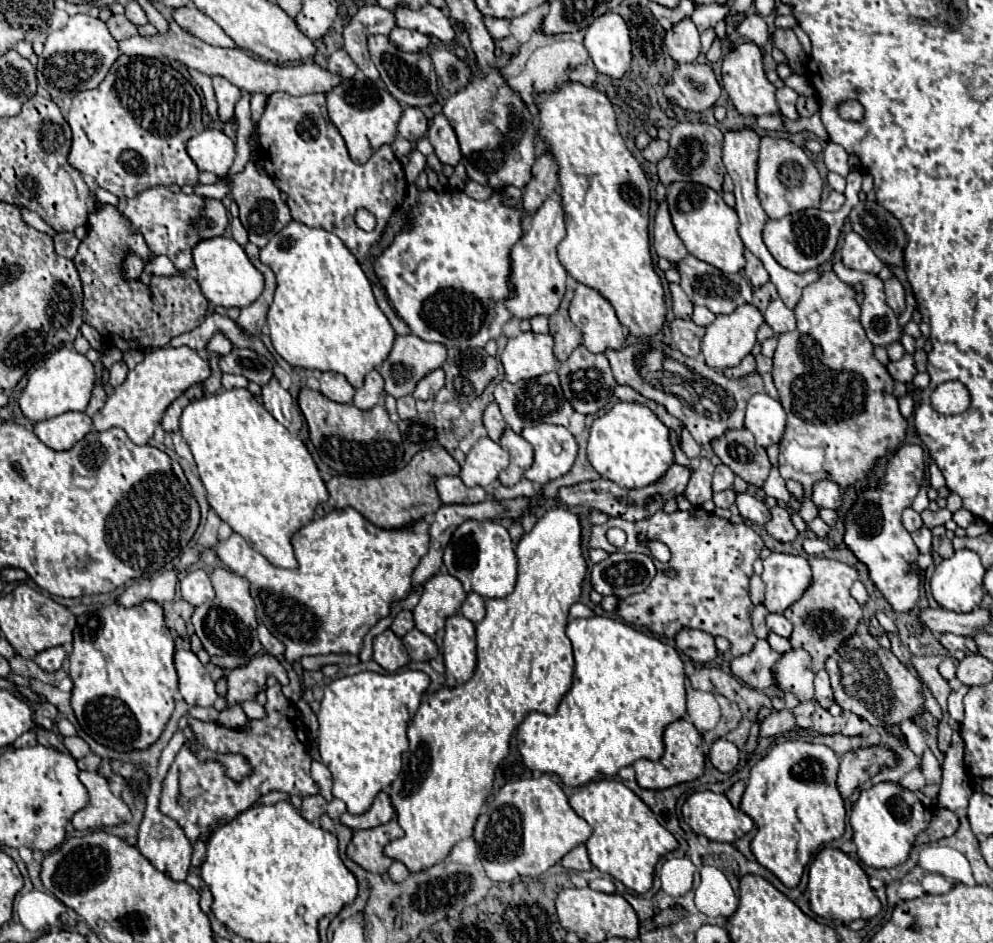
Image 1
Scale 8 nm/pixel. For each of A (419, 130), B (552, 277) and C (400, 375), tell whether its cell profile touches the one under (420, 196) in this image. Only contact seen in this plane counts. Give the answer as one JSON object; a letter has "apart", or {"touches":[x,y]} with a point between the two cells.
{"A":"apart","B":{"touches":[510,277]},"C":{"touches":[429,340]}}

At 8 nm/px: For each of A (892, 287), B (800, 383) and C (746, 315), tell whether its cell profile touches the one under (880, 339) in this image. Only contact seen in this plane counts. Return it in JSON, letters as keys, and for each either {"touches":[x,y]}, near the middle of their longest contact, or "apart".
{"A":{"touches":[886,301]},"B":{"touches":[863,327]},"C":"apart"}

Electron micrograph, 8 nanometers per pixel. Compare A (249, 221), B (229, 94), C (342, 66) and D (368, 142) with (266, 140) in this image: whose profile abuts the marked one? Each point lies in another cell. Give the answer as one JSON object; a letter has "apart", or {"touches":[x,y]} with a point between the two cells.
{"A":{"touches":[275,184]},"B":"apart","C":"apart","D":{"touches":[344,139]}}

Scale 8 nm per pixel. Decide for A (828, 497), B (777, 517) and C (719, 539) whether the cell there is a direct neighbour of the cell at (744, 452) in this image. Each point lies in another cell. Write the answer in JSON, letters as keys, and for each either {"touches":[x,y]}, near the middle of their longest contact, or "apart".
{"A":"apart","B":"apart","C":"apart"}

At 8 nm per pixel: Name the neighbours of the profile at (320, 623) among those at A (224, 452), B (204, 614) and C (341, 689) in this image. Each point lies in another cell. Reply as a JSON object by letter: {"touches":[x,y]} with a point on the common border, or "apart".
{"A":{"touches":[292,546]},"B":{"touches":[249,588]},"C":"apart"}

